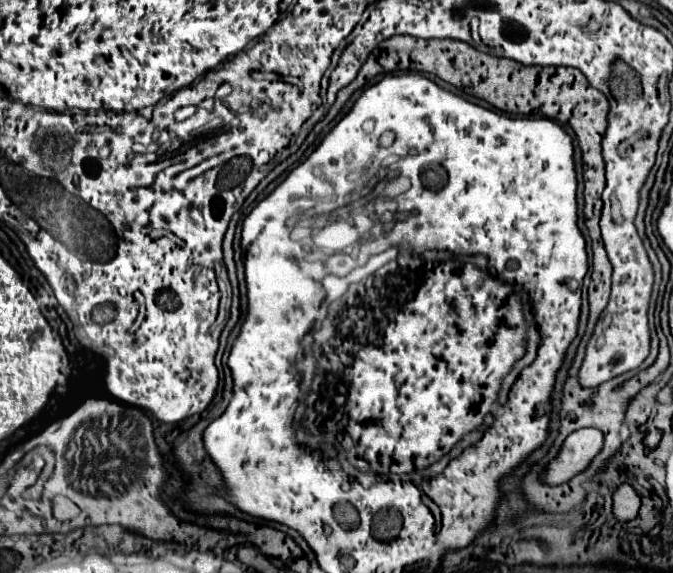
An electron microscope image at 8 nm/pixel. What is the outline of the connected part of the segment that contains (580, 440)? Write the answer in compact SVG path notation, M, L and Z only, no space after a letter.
M579 429L571 433L561 453L549 463L543 481L559 485L589 467L595 455L603 449L603 433L599 429Z

